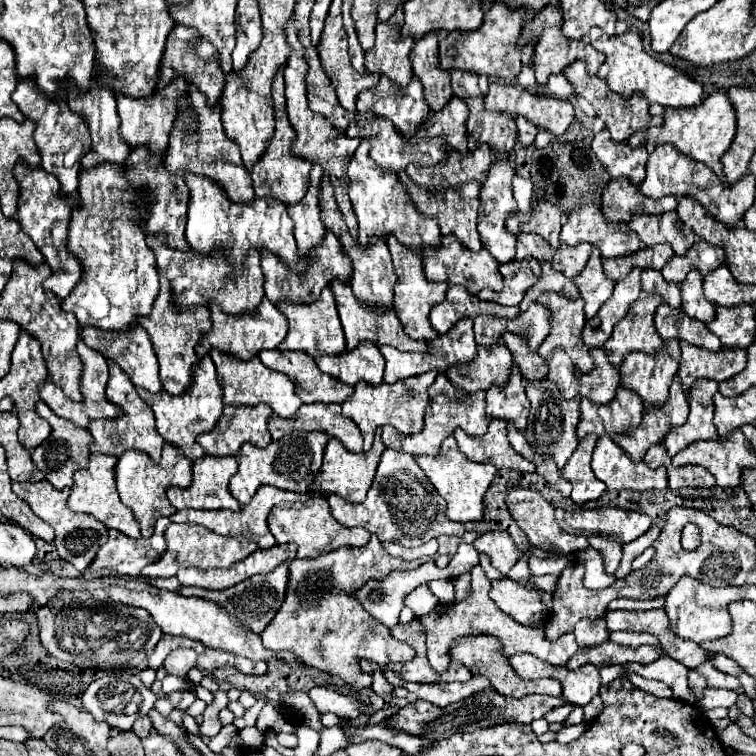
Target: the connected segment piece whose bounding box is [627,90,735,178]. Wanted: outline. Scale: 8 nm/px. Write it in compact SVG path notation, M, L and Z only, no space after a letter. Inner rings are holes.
M723 90L713 92L711 96L707 96L699 106L695 108L665 108L663 114L663 126L653 126L647 132L637 132L633 134L627 144L637 148L637 146L647 146L649 150L663 146L663 144L671 144L675 146L677 152L681 152L683 156L689 156L691 160L703 162L705 166L709 166L719 178L723 178L723 164L721 164L721 156L727 152L727 148L733 142L735 136L735 110L729 104L729 98Z

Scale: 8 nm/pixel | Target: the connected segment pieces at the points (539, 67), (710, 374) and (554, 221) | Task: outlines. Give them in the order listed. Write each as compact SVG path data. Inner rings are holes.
M549 4L545 10L537 12L537 14L529 14L525 24L523 24L523 34L519 38L519 48L533 42L535 44L535 54L533 54L533 68L535 68L535 76L537 76L537 84L547 84L549 76L553 74L561 74L565 66L573 64L575 60L585 60L587 62L587 70L589 76L595 76L599 66L605 62L605 56L597 50L593 50L593 46L579 42L579 40L567 40L561 34L561 12L557 6Z
M681 342L681 364L679 364L679 378L685 392L691 390L695 380L709 378L723 382L727 378L733 378L739 374L747 364L747 352L745 350L731 350L723 348L721 352L709 352L697 346L691 346L687 342Z
M539 202L527 214L517 212L511 220L507 220L507 230L515 236L521 232L535 232L545 238L553 250L557 250L561 246L561 210L549 202Z

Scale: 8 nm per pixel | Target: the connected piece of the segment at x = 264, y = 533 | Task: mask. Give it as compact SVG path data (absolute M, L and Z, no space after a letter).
M261 486L257 490L257 494L253 496L253 500L243 506L239 512L229 512L229 510L179 510L177 514L171 516L171 522L183 522L183 524L199 524L215 534L221 534L221 536L237 536L237 538L249 538L251 542L255 542L261 550L263 548L273 548L277 542L273 538L273 534L269 532L267 528L267 516L271 512L271 508L277 504L277 502L295 502L295 500L301 500L305 502L309 498L309 494L295 494L295 492L287 492L287 490L279 490L279 488L273 488L273 486Z

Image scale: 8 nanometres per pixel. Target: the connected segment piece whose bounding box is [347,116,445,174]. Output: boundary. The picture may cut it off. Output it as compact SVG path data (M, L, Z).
M377 116L373 122L367 122L367 120L353 122L347 128L347 136L351 136L351 138L367 138L369 144L371 144L369 158L373 158L377 162L377 166L381 166L381 170L385 170L385 172L399 174L399 172L403 172L407 168L407 164L437 166L437 162L439 164L445 162L445 140L441 140L441 138L423 138L421 142L413 144L409 140L403 140L401 134L383 116Z

